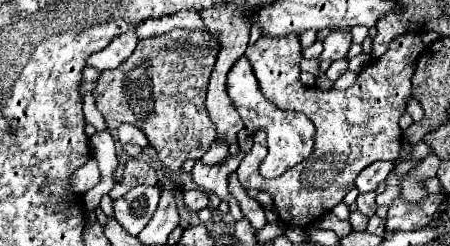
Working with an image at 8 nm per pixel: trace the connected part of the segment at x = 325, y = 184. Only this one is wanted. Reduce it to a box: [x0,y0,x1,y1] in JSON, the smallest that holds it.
[237,33,425,227]

